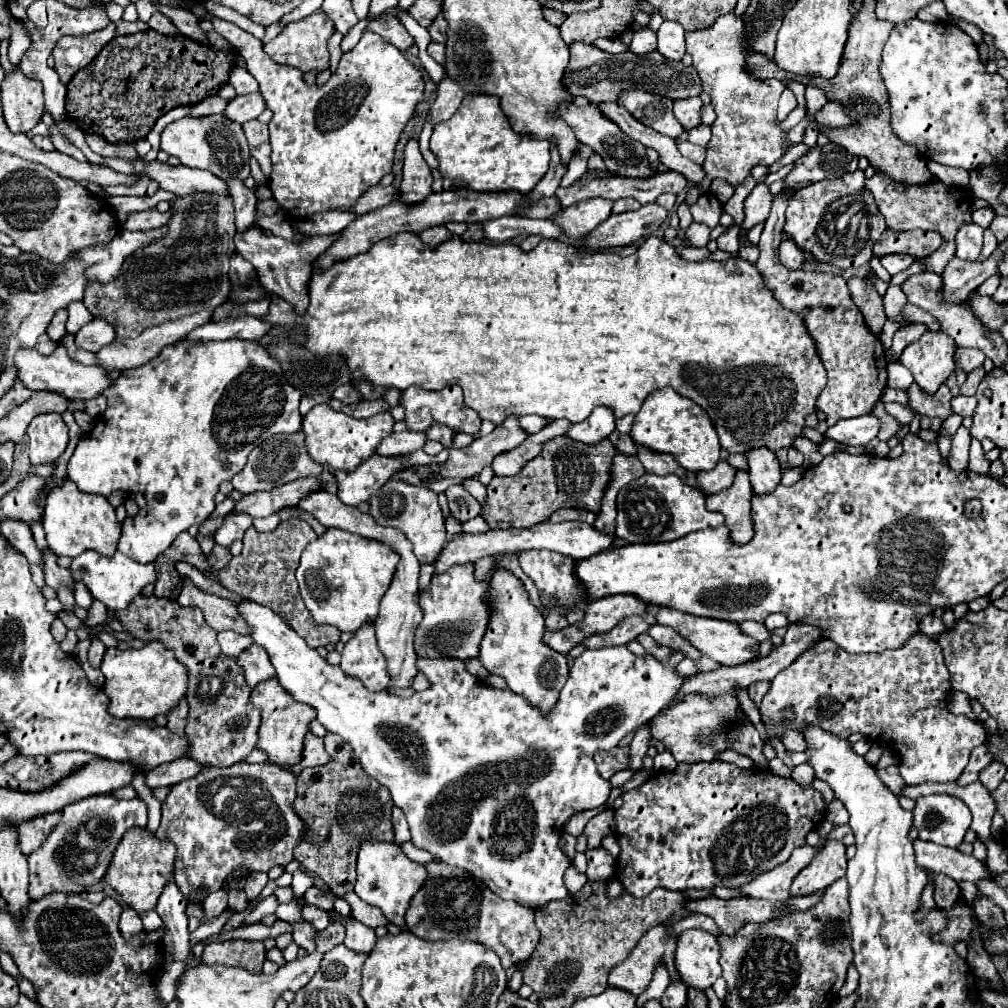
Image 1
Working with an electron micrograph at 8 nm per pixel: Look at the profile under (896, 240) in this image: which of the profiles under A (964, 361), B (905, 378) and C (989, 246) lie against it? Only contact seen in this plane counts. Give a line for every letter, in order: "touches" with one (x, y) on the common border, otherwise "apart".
A: apart
B: apart
C: apart

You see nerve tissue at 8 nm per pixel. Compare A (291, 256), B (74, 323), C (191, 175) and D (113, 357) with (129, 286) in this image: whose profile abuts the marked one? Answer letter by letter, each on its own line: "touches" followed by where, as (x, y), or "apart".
A: touches (233, 241)
B: touches (87, 309)
C: touches (204, 191)
D: touches (163, 323)

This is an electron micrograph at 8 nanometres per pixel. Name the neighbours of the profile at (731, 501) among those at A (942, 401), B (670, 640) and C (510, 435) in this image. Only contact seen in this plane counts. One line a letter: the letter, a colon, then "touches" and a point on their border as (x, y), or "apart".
A: apart
B: apart
C: apart

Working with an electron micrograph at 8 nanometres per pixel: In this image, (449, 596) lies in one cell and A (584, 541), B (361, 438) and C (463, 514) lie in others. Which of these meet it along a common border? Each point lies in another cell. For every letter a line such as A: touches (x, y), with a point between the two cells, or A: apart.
A: touches (454, 565)
B: apart
C: apart

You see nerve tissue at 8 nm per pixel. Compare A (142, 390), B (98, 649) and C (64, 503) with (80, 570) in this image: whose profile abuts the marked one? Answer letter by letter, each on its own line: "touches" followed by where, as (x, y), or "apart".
A: touches (134, 559)
B: apart
C: touches (96, 551)

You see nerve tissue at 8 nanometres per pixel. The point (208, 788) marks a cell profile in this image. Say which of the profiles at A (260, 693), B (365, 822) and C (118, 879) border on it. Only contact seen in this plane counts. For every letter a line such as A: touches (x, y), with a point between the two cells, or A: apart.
A: touches (276, 764)
B: touches (298, 817)
C: touches (173, 848)

